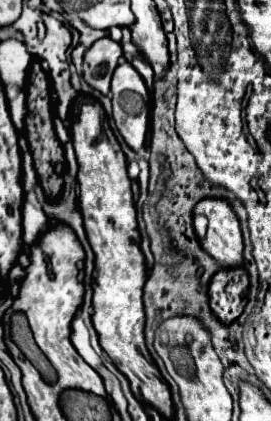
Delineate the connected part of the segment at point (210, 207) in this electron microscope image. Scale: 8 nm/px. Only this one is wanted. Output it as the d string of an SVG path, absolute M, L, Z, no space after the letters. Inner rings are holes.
M201 199L193 213L203 213L209 219L207 235L201 241L203 249L221 265L235 267L243 263L243 237L237 215L225 199Z

